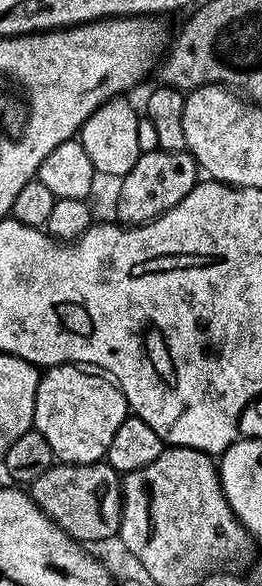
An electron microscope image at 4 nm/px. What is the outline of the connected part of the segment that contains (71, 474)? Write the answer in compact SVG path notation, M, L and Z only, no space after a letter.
M106 461L99 463L55 463L35 479L28 489L32 500L75 541L89 545L119 536L123 484L119 472Z

